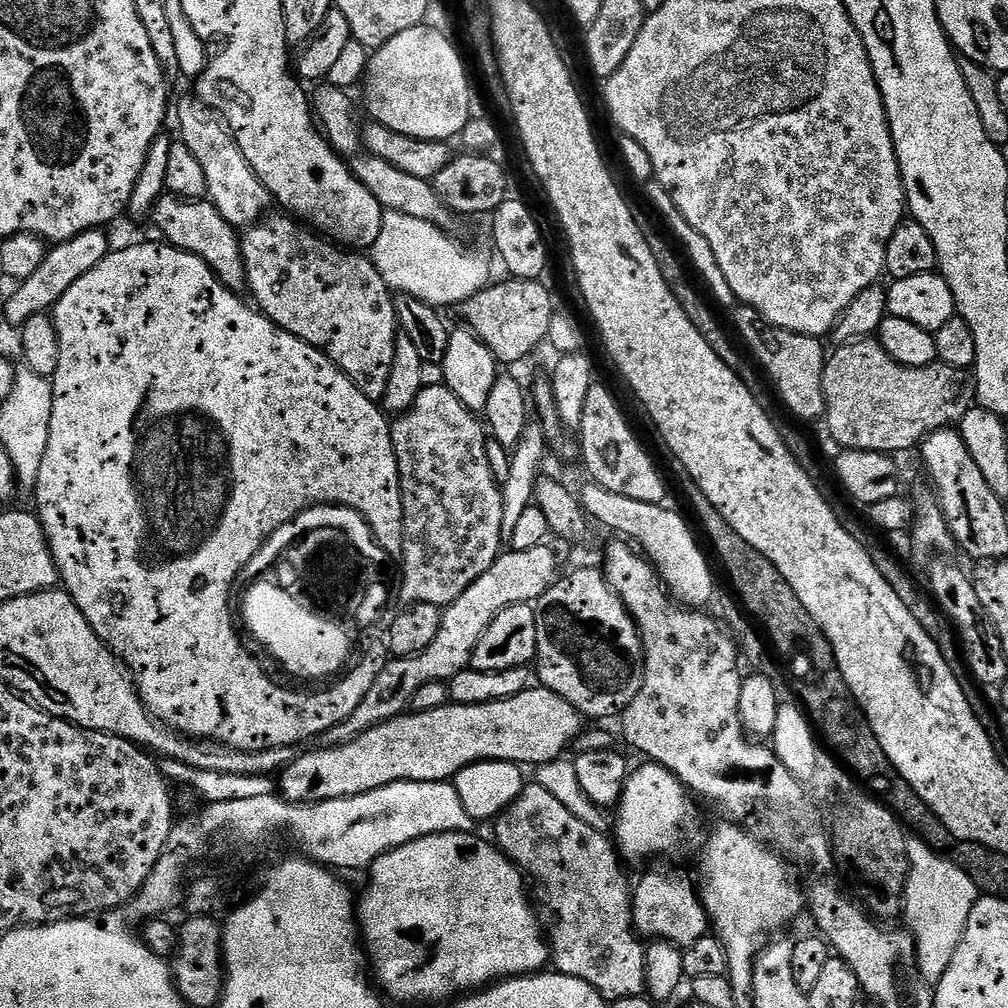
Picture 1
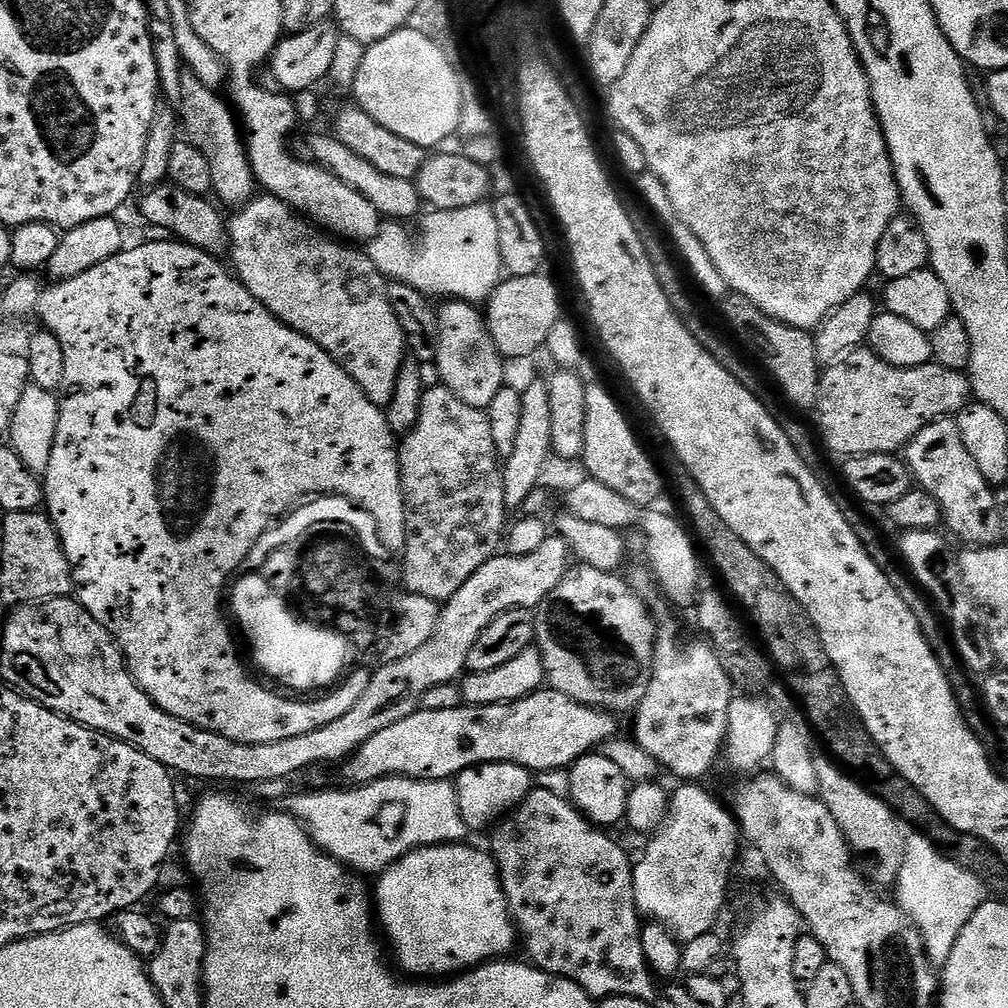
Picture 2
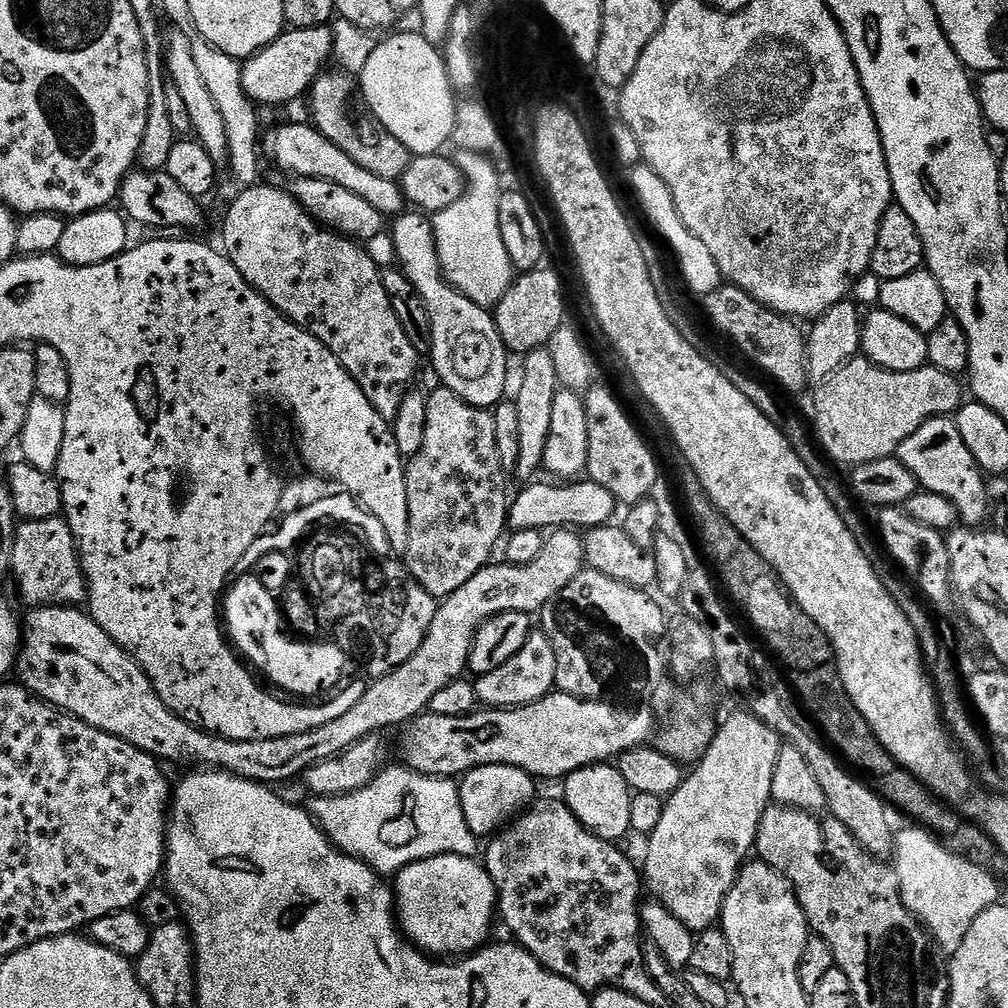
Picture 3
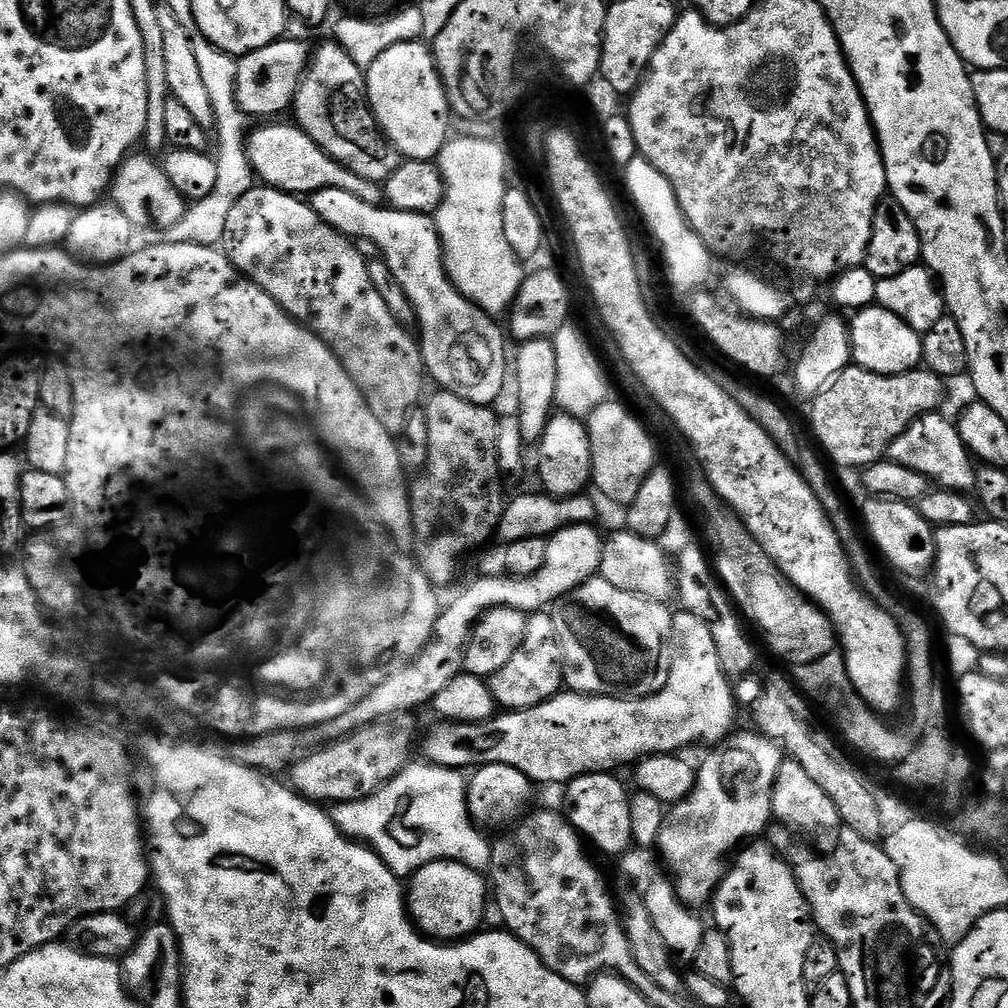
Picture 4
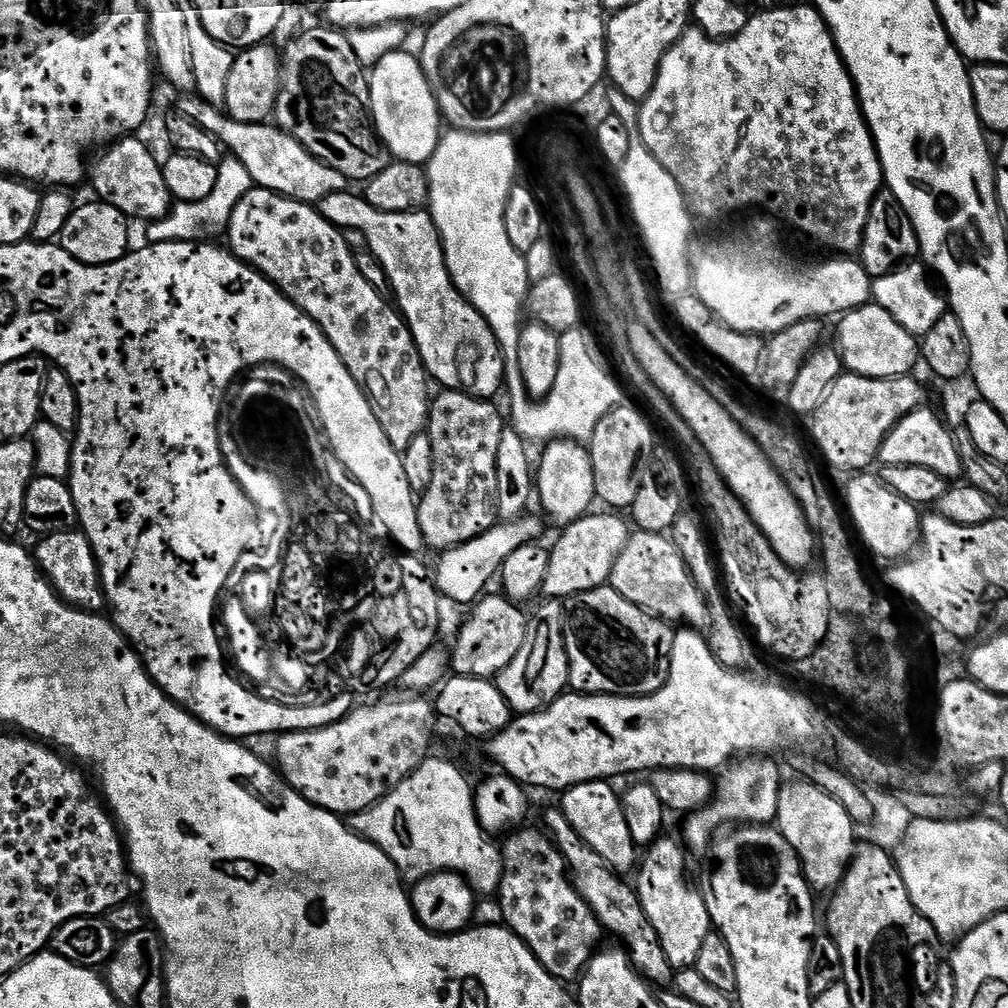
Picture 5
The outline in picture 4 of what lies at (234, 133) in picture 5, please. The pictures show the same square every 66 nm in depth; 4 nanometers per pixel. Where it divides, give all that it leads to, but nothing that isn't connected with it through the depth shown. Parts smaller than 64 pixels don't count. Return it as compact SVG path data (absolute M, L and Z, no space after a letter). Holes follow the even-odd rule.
M264 122L261 123L264 124L261 128L253 127L247 138L248 157L252 163L253 173L265 185L276 188L278 191L291 193L299 198L307 197L323 188L337 188L362 198L362 202L379 205L385 203L384 189L381 185L370 182L366 178L358 178L358 174L354 174L354 170L350 170L346 166L342 166L342 162L330 158L330 154L326 154L326 150L322 150L322 146L318 146L318 142L314 142L314 138L310 138L310 134L297 128L295 123L276 123L280 122Z

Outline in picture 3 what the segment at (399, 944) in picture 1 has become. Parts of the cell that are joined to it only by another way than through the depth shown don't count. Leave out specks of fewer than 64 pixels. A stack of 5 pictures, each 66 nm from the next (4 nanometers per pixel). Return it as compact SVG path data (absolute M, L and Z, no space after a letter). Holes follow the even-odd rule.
M442 854L434 858L419 860L413 864L408 864L401 872L395 873L394 876L394 911L398 917L398 927L406 937L409 944L416 945L421 952L433 958L463 958L487 945L489 943L492 928L492 919L495 921L498 916L498 893L494 882L490 878L488 869L484 867L479 859L471 856L459 856L458 854Z

